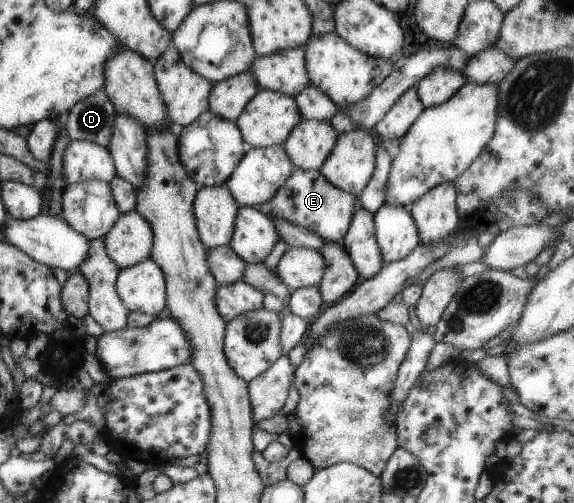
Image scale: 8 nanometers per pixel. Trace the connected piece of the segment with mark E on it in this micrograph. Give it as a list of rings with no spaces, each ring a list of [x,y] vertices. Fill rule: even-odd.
[[[293,169],[275,194],[257,207],[267,218],[287,221],[318,234],[324,241],[341,244],[349,226],[353,209],[359,206],[358,197],[335,188],[318,170]]]

